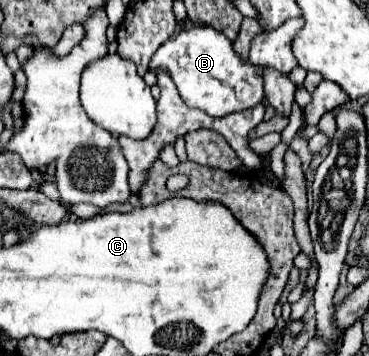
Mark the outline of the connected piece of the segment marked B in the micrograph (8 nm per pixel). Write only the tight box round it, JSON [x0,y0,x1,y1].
[151,26,263,116]

